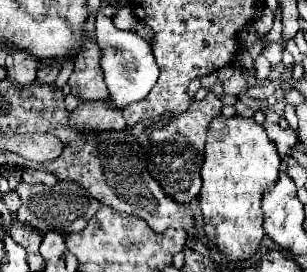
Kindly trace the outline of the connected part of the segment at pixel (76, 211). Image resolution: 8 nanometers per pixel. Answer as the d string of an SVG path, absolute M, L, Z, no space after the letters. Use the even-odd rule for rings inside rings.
M58 181L54 187L46 187L42 183L36 183L36 185L20 183L18 195L22 197L22 205L16 213L18 219L40 229L42 233L58 231L68 235L74 231L82 231L88 225L88 221L96 215L96 211L102 207L100 201L96 201L82 185L74 181Z

